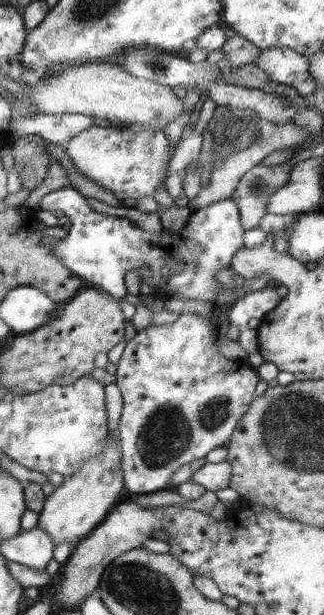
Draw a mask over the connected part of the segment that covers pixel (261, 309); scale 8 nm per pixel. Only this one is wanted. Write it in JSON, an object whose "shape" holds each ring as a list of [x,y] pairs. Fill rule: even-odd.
{"shape":[[[272,284],[237,299],[226,316],[230,324],[235,324],[239,330],[243,330],[245,322],[253,318],[262,319],[277,306],[279,301],[281,301],[281,294],[277,294],[276,286]]]}

